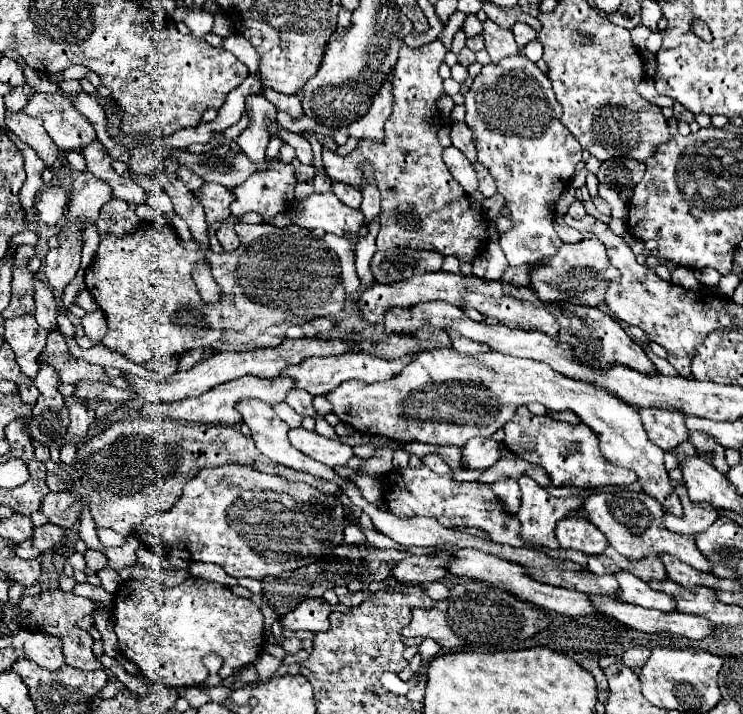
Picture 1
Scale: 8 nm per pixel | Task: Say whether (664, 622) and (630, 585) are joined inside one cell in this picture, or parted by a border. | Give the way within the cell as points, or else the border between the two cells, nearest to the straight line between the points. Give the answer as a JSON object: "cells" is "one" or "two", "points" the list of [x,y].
{"cells":"two","points":[[616,597],[620,598],[623,602],[639,605],[640,607],[645,607],[646,609],[655,609],[663,612],[670,612],[676,610]]}

